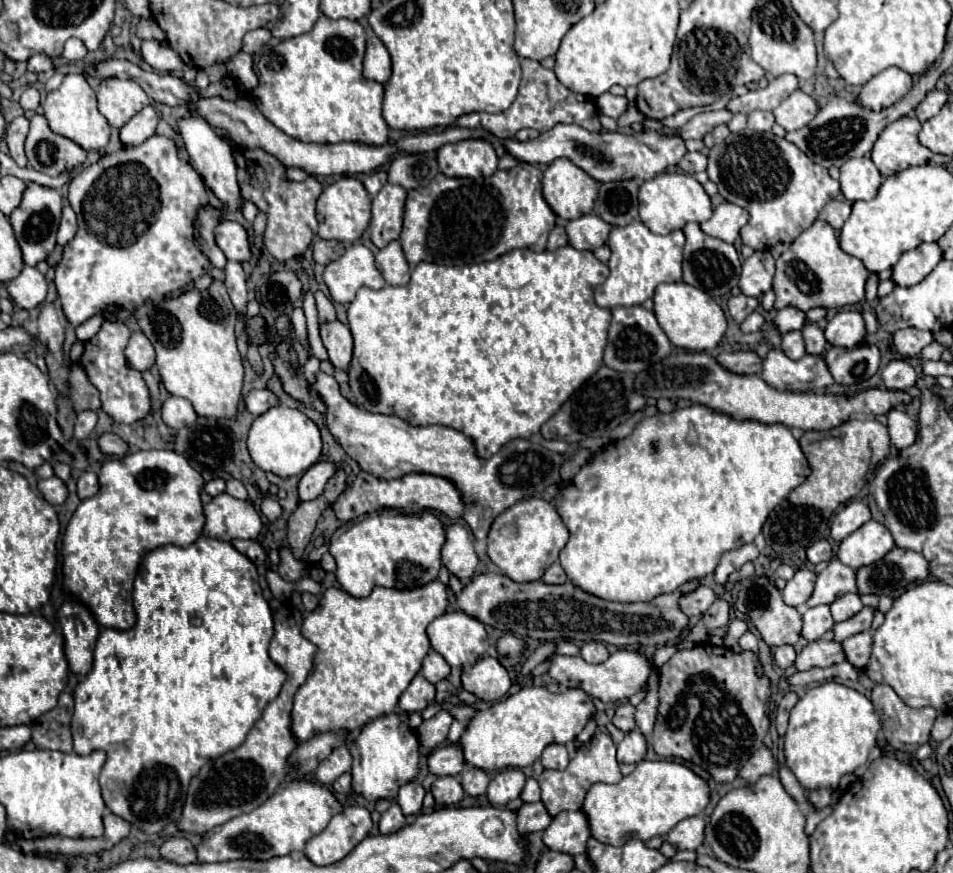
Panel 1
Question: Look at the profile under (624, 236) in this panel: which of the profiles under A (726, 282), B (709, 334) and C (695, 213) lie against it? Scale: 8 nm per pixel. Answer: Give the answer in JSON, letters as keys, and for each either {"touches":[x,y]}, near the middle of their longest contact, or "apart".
{"A":{"touches":[682,253]},"B":{"touches":[663,283]},"C":{"touches":[652,231]}}

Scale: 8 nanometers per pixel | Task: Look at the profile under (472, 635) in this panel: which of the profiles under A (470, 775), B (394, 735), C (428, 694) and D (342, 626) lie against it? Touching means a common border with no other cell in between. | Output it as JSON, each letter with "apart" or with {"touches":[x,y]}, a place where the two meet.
{"A":"apart","B":"apart","C":"apart","D":{"touches":[427,631]}}

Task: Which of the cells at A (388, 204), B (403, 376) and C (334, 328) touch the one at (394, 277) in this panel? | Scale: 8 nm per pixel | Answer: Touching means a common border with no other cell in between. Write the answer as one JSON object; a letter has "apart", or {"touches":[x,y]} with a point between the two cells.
{"A":{"touches":[388,243]},"B":{"touches":[401,285]},"C":"apart"}

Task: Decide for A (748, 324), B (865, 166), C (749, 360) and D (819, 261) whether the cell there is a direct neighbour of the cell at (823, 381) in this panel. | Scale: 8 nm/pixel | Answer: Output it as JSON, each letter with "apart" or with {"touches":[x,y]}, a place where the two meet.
{"A":"apart","B":"apart","C":{"touches":[762,365]},"D":"apart"}

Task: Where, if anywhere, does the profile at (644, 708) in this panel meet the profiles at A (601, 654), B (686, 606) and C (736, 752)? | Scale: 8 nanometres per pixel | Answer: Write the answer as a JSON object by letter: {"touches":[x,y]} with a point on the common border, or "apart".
{"A":"apart","B":"apart","C":{"touches":[657,707]}}

